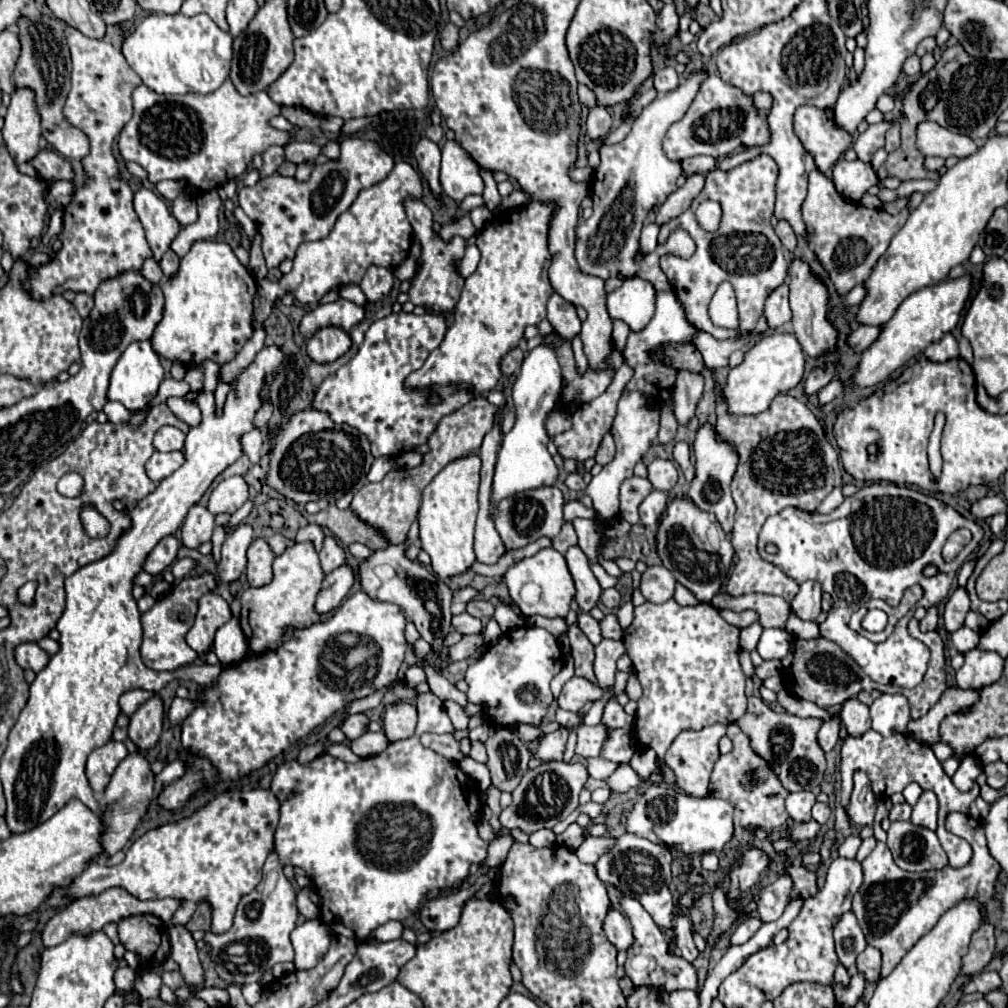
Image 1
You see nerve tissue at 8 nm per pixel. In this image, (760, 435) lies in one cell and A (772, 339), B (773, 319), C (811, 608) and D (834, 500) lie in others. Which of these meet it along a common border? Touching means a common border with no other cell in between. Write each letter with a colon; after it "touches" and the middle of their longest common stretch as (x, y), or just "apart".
A: touches (747, 414)
B: apart
C: touches (795, 594)
D: touches (827, 495)

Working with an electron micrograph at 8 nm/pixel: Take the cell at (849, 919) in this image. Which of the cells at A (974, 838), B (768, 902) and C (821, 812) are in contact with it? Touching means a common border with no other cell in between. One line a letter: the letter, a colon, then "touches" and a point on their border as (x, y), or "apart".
A: touches (859, 925)
B: apart
C: apart

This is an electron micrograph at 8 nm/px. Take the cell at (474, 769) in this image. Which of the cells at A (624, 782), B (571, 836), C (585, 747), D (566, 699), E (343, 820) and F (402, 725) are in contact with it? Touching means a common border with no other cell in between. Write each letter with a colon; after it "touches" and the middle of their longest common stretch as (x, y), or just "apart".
A: apart
B: apart
C: apart
D: apart
E: touches (467, 776)
F: apart

